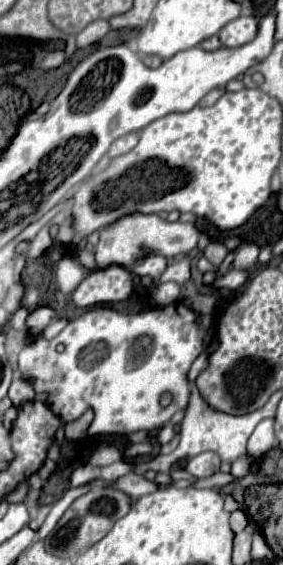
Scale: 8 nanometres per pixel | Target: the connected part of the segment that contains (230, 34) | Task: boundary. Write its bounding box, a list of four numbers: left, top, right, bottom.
[220,17,258,47]

